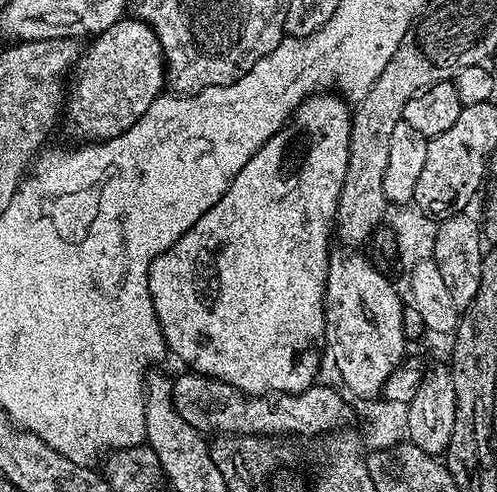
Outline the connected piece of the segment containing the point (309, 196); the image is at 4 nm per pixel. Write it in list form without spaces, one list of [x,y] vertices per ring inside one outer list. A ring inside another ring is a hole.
[[[339,95],[309,96],[308,99],[300,103],[298,110],[288,119],[287,124],[256,151],[254,158],[250,158],[250,162],[246,162],[246,166],[242,166],[242,170],[238,170],[238,174],[234,178],[234,182],[230,182],[226,194],[222,194],[222,198],[218,198],[218,202],[214,202],[214,206],[210,206],[210,210],[206,210],[206,214],[202,214],[202,218],[198,218],[198,222],[194,222],[194,226],[190,226],[190,230],[186,230],[186,234],[182,234],[182,238],[178,238],[178,242],[174,242],[174,246],[170,246],[170,250],[166,250],[162,254],[158,254],[158,258],[154,258],[148,275],[150,298],[154,302],[154,314],[158,318],[158,326],[164,335],[167,351],[171,355],[173,352],[184,363],[185,369],[215,380],[221,380],[234,386],[249,398],[269,394],[295,394],[311,388],[313,384],[317,383],[319,376],[316,375],[320,372],[320,352],[322,356],[326,348],[324,342],[324,291],[328,281],[328,258],[330,255],[328,243],[334,240],[336,207],[338,198],[342,194],[342,182],[346,178],[348,147],[350,146],[348,135],[351,129],[352,112],[349,105]]]

